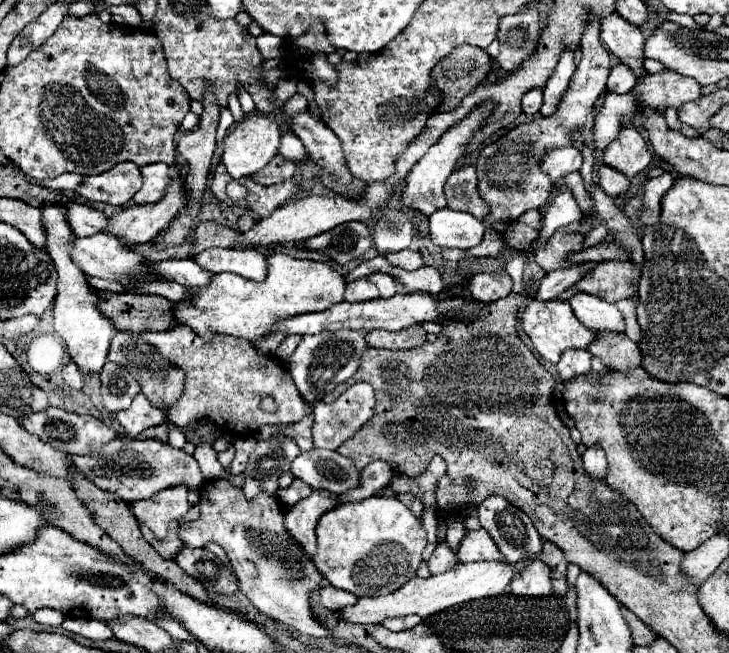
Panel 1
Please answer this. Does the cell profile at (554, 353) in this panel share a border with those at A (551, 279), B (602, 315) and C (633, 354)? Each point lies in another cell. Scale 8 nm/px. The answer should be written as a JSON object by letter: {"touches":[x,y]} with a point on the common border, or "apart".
{"A":{"touches":[543,300]},"B":{"touches":[578,319]},"C":{"touches":[592,341]}}

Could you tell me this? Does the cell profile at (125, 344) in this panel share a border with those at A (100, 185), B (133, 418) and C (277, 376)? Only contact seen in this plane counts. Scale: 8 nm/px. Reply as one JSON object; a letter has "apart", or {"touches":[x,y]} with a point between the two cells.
{"A":"apart","B":{"touches":[152,405]},"C":{"touches":[169,361]}}

